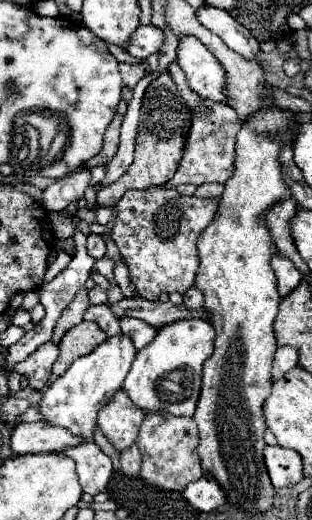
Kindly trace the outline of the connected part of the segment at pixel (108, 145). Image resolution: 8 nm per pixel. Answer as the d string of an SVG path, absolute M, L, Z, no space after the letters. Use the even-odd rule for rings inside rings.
M115 116L115 120L109 124L107 132L105 132L105 142L103 142L103 150L91 158L87 164L83 164L83 168L93 168L93 166L99 166L99 164L107 164L113 156L115 156L115 150L119 146L119 126L121 126L121 118Z

